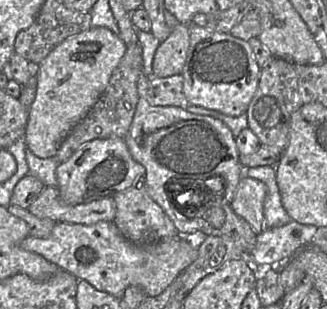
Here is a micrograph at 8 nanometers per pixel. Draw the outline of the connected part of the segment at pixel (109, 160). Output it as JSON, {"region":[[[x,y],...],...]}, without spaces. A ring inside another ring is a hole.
{"region":[[[125,138],[95,139],[82,145],[68,160],[58,164],[55,175],[61,201],[67,205],[79,205],[113,198],[137,180],[143,179],[145,168],[132,158]]]}

